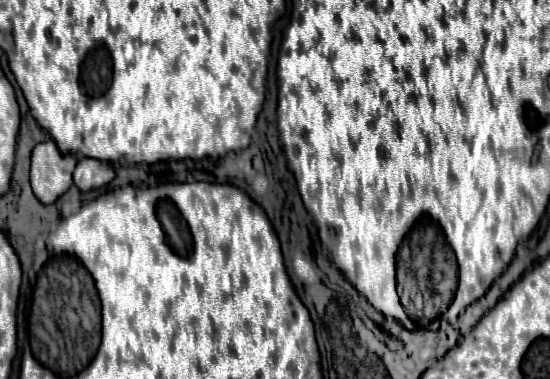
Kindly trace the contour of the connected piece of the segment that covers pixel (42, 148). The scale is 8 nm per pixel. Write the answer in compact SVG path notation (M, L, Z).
M53 140L37 144L31 156L31 188L41 204L53 204L73 184L73 154L61 154Z

